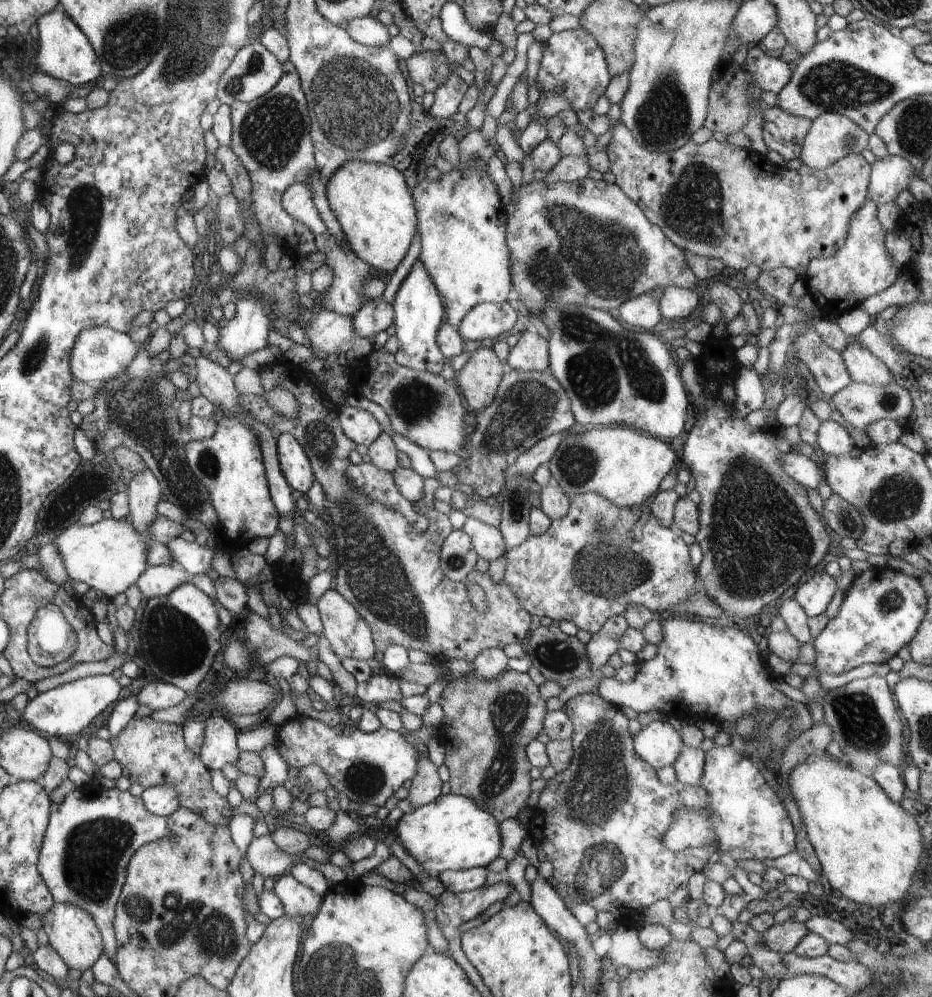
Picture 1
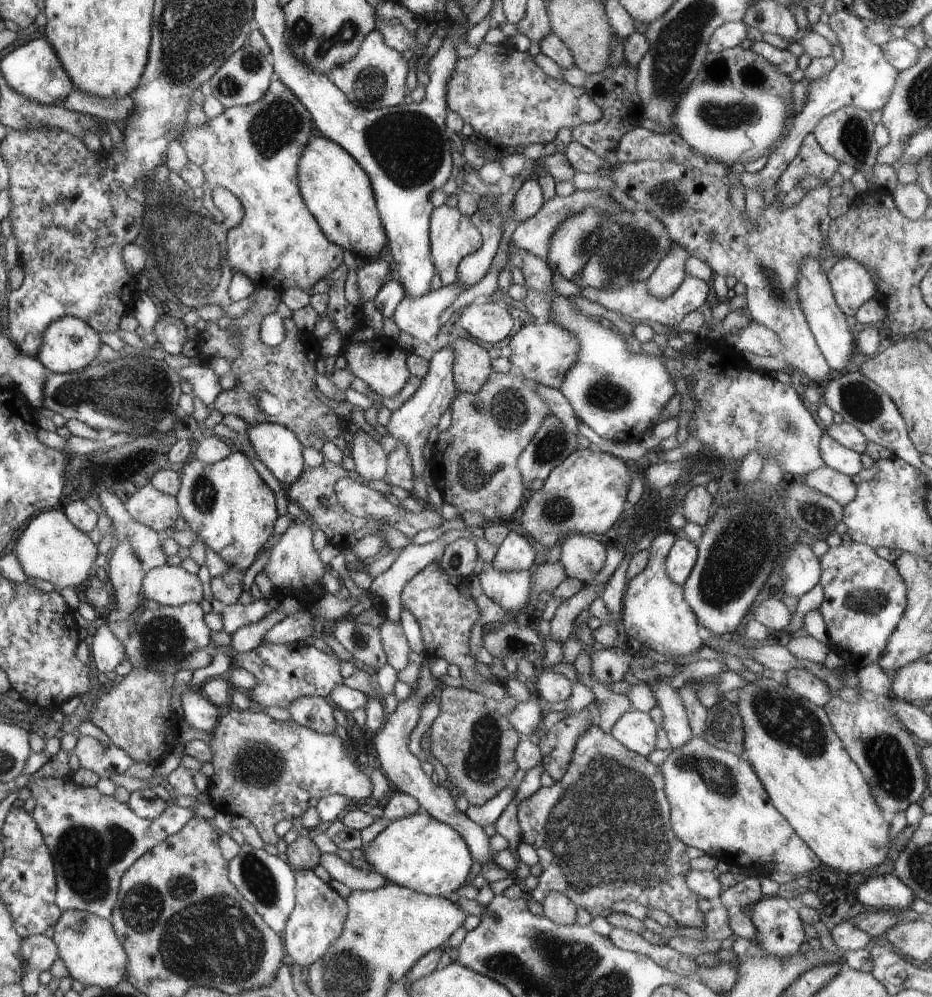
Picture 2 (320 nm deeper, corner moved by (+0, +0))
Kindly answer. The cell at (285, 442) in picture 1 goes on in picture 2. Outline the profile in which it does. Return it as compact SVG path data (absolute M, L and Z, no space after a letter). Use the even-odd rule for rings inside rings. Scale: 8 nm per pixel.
M258 423L244 433L252 450L270 472L286 487L302 474L302 445L296 433L278 423Z

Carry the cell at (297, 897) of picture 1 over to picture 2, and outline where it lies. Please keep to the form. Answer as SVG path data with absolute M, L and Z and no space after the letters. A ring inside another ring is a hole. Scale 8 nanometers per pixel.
M295 870L295 879L295 907L286 921L281 936L290 958L304 968L322 958L331 944L334 944L342 934L348 916L348 905L346 899L334 891L329 883L320 879L313 870Z

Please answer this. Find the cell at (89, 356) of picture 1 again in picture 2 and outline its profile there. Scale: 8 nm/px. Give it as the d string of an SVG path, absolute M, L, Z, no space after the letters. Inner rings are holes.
M78 317L59 318L46 327L37 359L53 373L73 373L79 368L86 368L98 356L100 345L98 332L86 321Z

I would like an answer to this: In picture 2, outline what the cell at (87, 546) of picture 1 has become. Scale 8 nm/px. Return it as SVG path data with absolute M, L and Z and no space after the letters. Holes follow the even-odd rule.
M49 509L36 515L18 536L12 552L18 557L20 566L28 577L48 580L62 589L76 589L76 586L80 586L90 576L94 560L99 554L90 538L81 529L77 529L61 509Z

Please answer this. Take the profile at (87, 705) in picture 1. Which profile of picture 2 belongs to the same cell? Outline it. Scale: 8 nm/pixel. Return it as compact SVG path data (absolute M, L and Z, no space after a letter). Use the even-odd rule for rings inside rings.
M105 621L95 627L93 641L90 641L90 660L94 673L106 674L127 658L124 643L110 630Z

